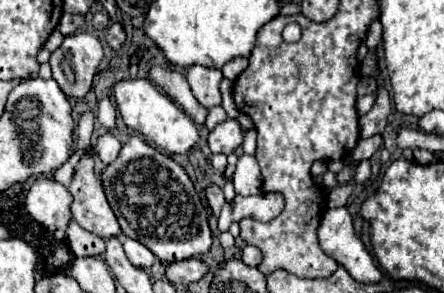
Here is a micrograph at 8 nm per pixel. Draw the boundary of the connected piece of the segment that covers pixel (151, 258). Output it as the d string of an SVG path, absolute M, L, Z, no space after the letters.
M126 238L122 242L122 246L124 246L124 252L126 252L128 260L138 268L150 268L156 262L156 256L144 244L140 244L138 240Z

